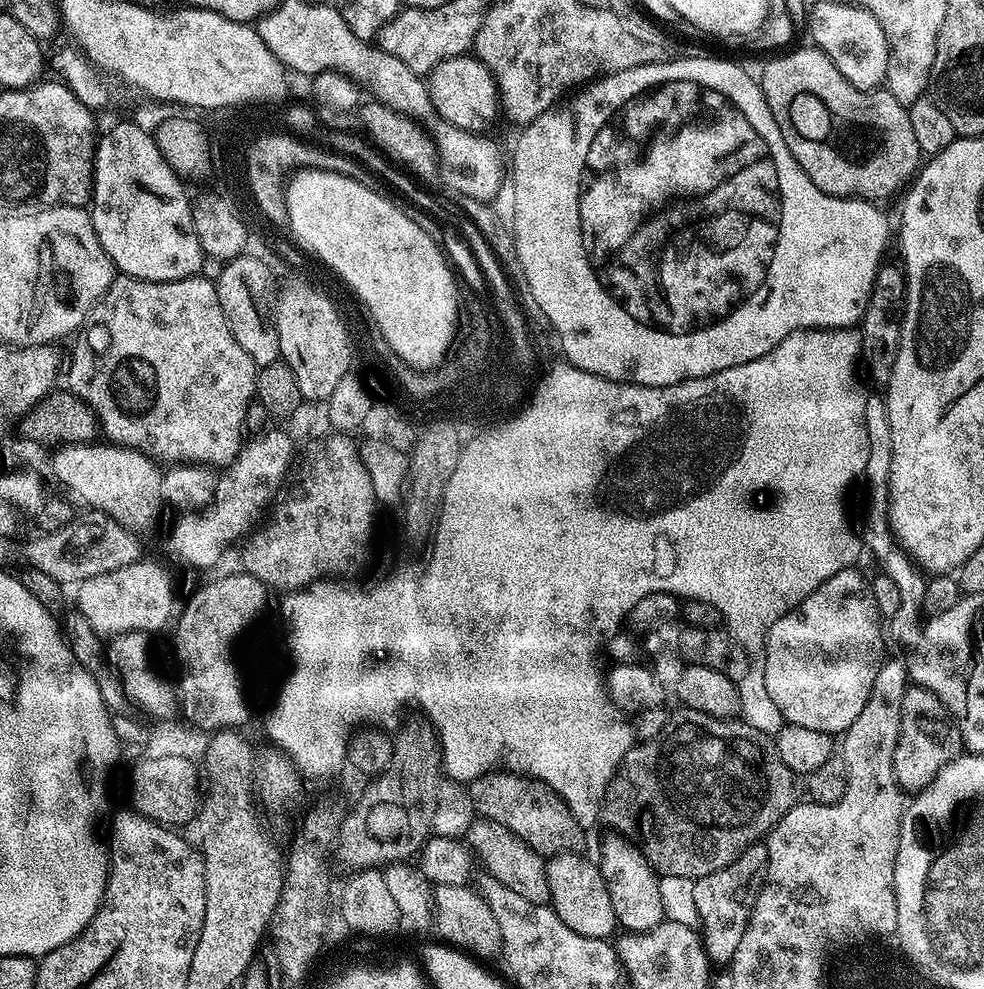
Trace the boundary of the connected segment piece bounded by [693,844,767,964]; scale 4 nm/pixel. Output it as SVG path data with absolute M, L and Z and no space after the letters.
M762 844L749 845L736 857L730 866L723 868L722 870L714 871L713 874L704 875L702 879L695 881L693 890L700 937L704 945L704 950L711 961L714 961L715 963L716 961L724 962L724 964L731 963L734 951L737 950L738 943L741 942L742 936L745 934L749 914L752 912L752 902L756 886L755 882L753 884L752 880L757 875L757 878L761 875L761 872L765 869L766 865L767 847Z

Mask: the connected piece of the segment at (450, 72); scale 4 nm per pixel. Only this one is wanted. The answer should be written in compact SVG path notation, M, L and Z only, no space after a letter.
M465 54L442 62L426 80L428 98L435 115L440 115L445 125L452 125L467 132L487 133L492 119L502 108L502 92L494 73L475 55Z

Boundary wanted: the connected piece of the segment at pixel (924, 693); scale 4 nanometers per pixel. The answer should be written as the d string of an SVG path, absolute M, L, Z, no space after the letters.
M910 686L906 692L902 706L902 726L900 727L900 742L896 747L894 766L896 781L901 788L915 794L926 788L930 782L957 756L965 747L960 727L955 720L945 718L949 710L938 694L919 686Z

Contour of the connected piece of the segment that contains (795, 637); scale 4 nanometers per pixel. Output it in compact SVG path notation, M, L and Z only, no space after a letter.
M855 567L826 578L814 594L810 594L790 614L778 618L774 626L766 633L762 655L764 655L764 672L767 693L774 700L785 721L810 730L822 730L833 734L843 734L862 714L862 706L874 690L874 678L878 678L880 665L886 659L884 640L880 637L882 617L874 602L874 594L869 577L856 572Z

